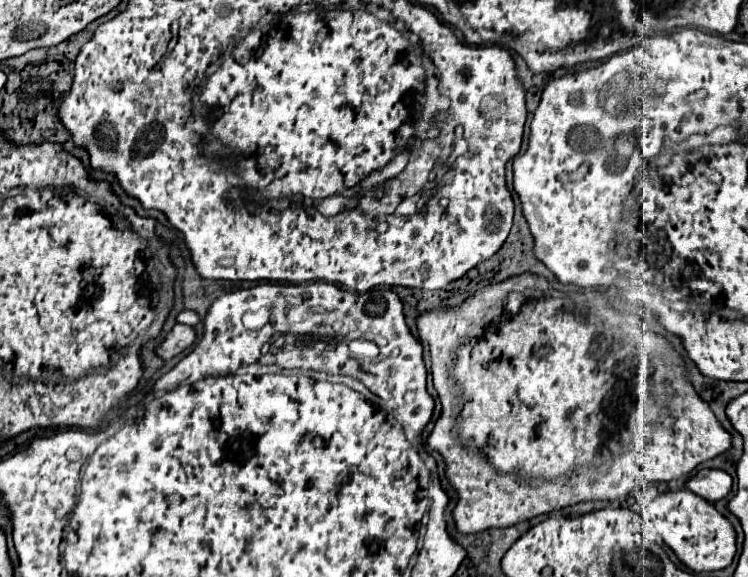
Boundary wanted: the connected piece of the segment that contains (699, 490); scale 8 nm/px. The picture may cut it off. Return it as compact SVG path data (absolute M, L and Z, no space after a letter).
M702 469L690 481L686 481L686 487L692 493L714 503L724 499L730 493L732 477L722 469Z

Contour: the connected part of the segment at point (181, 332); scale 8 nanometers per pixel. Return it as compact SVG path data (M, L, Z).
M174 325L174 329L168 333L166 341L156 349L162 359L172 359L180 355L184 349L192 347L196 341L196 329L190 325Z

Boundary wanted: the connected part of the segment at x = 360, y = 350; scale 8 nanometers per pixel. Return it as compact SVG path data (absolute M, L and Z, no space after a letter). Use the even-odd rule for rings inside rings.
M353 340L348 342L349 350L361 359L375 359L379 353L379 347L372 341Z

